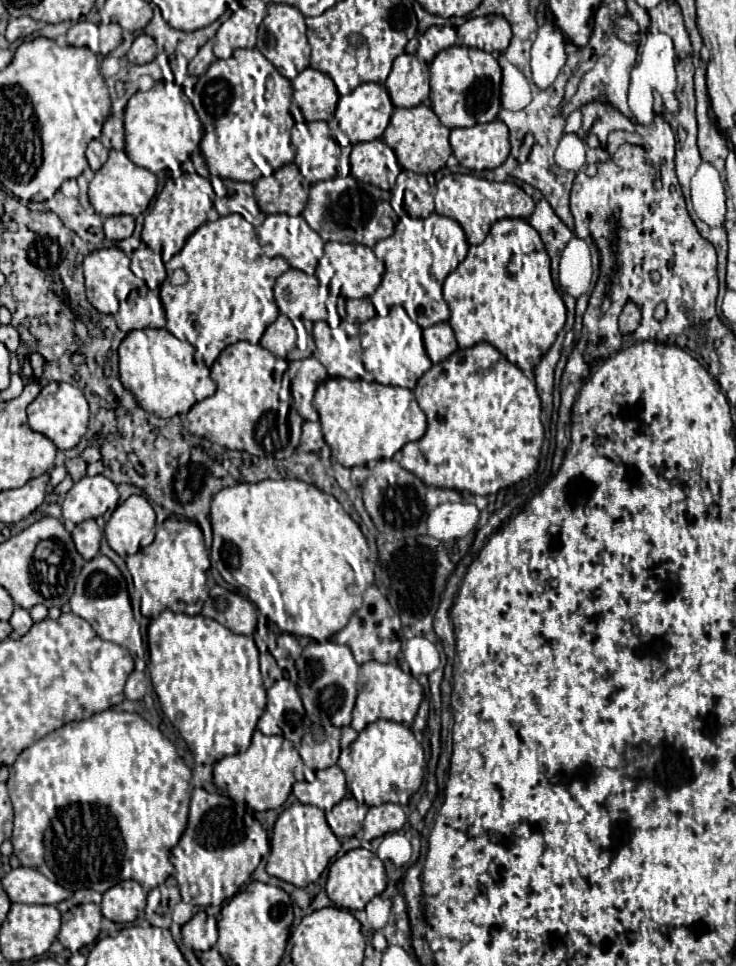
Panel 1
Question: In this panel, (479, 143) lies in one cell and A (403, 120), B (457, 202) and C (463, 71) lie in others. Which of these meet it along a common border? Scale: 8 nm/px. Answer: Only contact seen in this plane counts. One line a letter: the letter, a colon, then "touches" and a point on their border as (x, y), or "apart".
A: touches (449, 142)
B: touches (473, 172)
C: touches (474, 124)

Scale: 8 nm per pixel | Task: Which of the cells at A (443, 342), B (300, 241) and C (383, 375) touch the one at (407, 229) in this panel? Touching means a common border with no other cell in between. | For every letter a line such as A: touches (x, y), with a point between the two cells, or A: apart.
A: touches (434, 324)
B: apart
C: touches (406, 314)

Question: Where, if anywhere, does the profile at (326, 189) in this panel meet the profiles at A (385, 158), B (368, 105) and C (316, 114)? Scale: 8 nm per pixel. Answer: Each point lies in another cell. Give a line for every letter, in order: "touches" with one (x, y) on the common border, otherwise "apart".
A: touches (367, 182)
B: apart
C: apart

